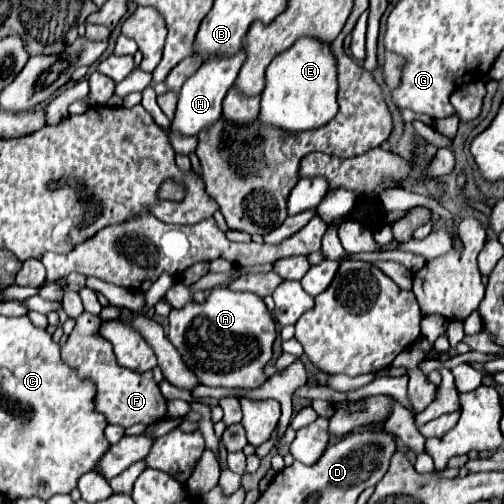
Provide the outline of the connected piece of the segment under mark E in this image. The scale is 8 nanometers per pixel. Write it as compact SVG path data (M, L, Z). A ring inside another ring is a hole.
M304 38L282 54L278 54L266 68L266 84L260 94L260 128L280 128L284 132L304 132L328 124L336 112L336 60L328 44Z

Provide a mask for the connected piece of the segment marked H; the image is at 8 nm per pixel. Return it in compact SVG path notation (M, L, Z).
M244 50L232 58L210 58L206 60L182 86L178 94L178 106L170 124L172 132L178 132L182 136L198 136L204 128L216 124L222 116L222 100L230 86L236 80L236 72L240 70L240 64L244 62Z

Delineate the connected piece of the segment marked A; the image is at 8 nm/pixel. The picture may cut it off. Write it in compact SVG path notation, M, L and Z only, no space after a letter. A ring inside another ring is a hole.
M218 286L202 304L190 302L184 308L172 310L168 320L170 342L202 384L256 388L266 380L264 366L272 358L276 322L260 296L252 292L232 292Z

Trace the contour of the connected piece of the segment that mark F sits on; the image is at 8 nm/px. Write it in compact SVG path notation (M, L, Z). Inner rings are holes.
M82 312L82 316L76 318L76 326L72 334L68 336L66 344L62 344L62 360L70 368L76 370L76 374L82 380L92 380L98 386L96 392L96 410L106 416L110 424L118 426L132 426L132 424L154 424L166 416L166 398L160 394L158 384L152 378L152 372L134 372L130 368L122 368L116 362L116 356L112 352L112 344L100 336L100 318ZM78 338L78 340L76 340ZM76 350L90 350L90 352L76 352Z

